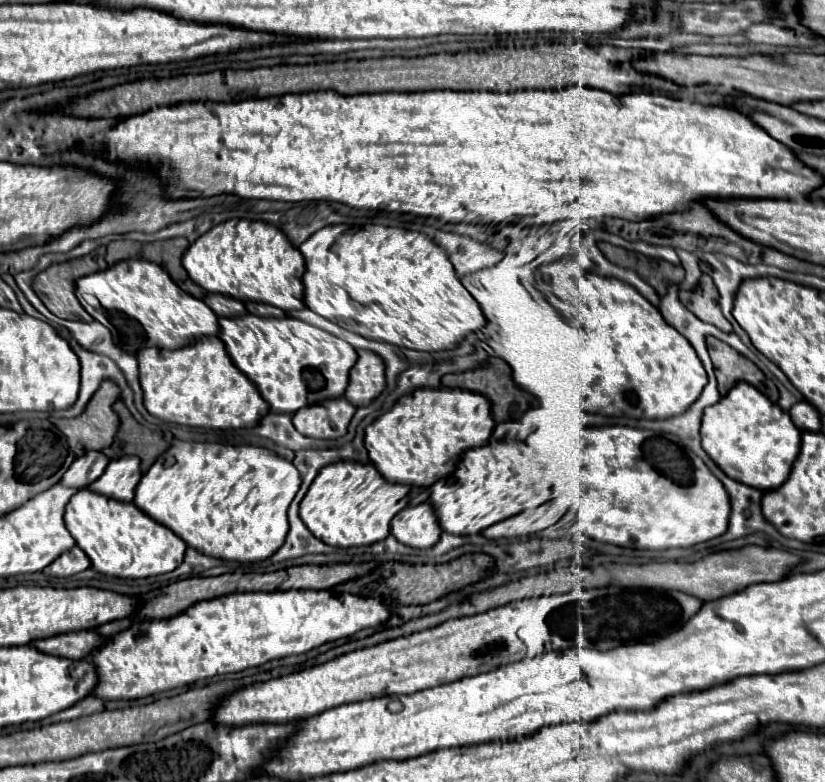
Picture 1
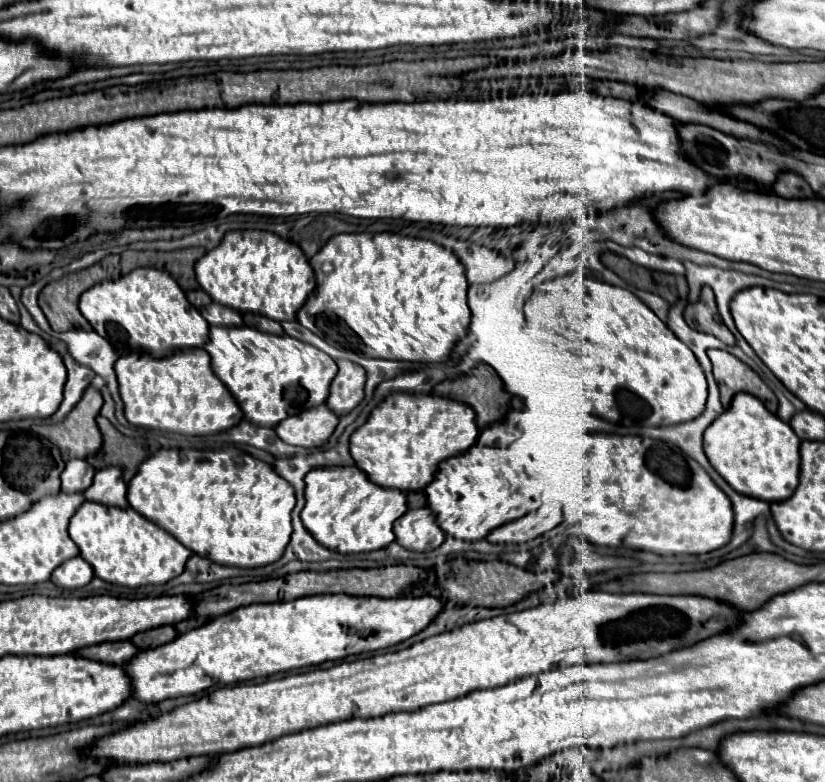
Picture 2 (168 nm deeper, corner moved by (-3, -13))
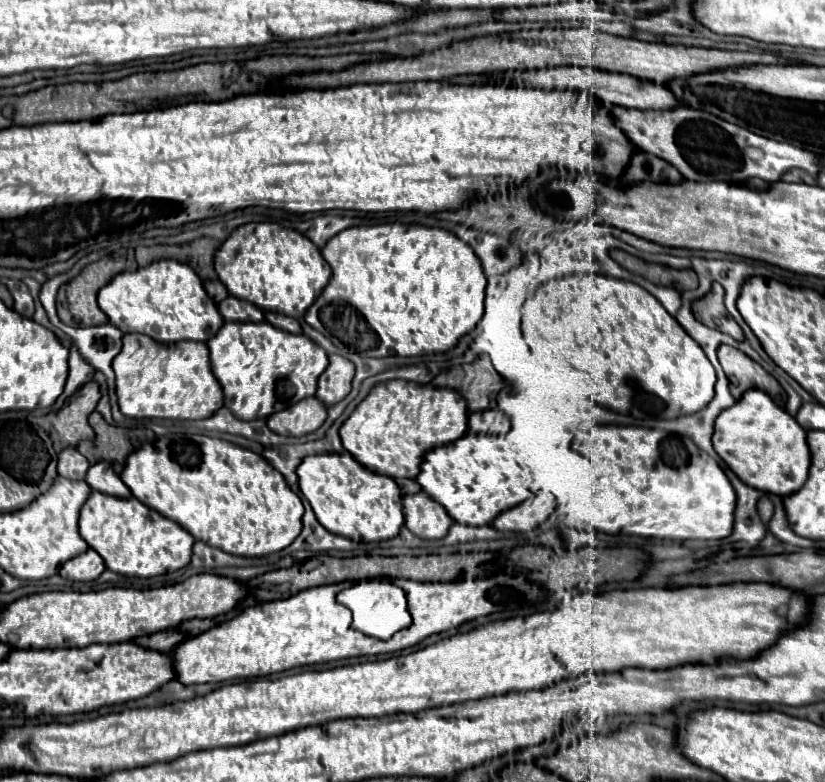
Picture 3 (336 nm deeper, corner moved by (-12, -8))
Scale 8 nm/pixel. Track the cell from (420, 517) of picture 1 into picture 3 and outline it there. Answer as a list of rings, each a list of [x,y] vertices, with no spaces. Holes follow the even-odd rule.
[[[424,491],[406,495],[402,501],[404,525],[420,539],[444,539],[452,527],[452,517]]]

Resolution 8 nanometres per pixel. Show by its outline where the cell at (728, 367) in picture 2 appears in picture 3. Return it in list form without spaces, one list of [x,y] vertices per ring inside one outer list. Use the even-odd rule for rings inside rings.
[[[720,345],[718,361],[720,361],[726,377],[734,385],[734,387],[730,387],[730,393],[734,399],[740,399],[742,391],[756,387],[756,389],[764,389],[772,397],[774,403],[784,407],[786,393],[780,387],[780,383],[772,375],[768,375],[756,361],[752,361],[746,353],[742,353],[730,345]]]

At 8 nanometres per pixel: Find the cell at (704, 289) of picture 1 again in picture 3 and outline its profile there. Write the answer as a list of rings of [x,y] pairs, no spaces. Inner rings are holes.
[[[712,283],[710,293],[692,303],[692,311],[694,311],[694,317],[706,327],[728,333],[736,341],[744,341],[742,329],[738,327],[738,323],[730,317],[728,309],[724,307],[724,289],[720,283]]]

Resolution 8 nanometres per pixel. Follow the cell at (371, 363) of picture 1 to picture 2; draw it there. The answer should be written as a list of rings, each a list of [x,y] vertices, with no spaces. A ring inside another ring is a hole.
[[[337,360],[337,368],[339,370],[329,386],[329,396],[325,400],[325,406],[337,416],[341,416],[361,402],[365,372],[359,364],[353,364],[349,360]]]

